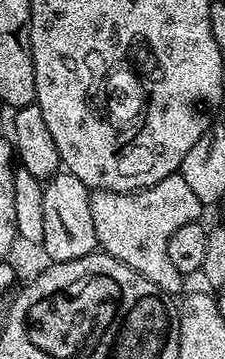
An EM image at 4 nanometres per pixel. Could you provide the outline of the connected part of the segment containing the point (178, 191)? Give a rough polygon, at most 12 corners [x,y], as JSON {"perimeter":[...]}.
{"perimeter":[[179,172],[92,193],[96,244],[169,295],[170,235],[200,221]]}

